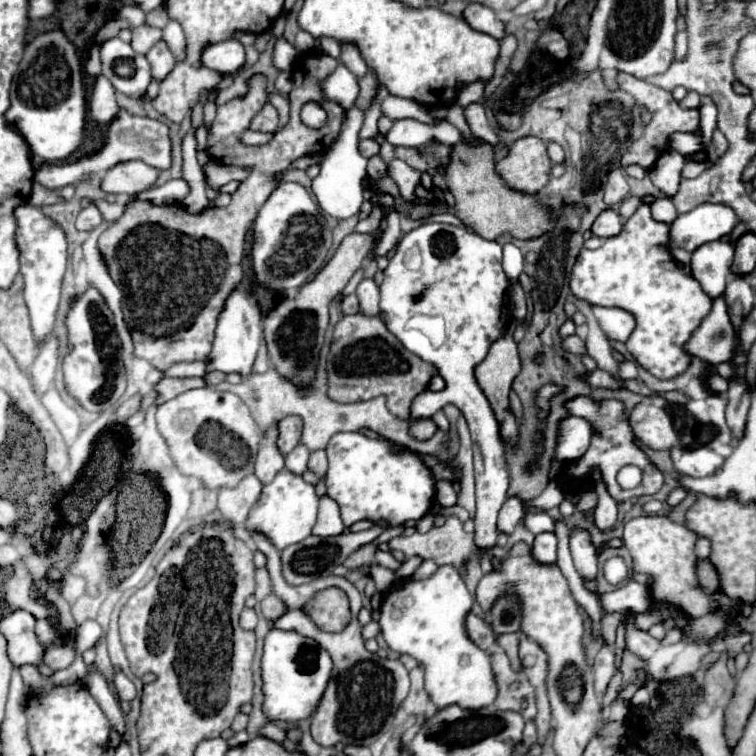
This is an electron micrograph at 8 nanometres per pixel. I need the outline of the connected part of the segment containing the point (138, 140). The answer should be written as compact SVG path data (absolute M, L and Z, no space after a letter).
M119 110L117 116L113 118L113 122L107 126L107 138L101 146L99 152L89 154L79 158L73 164L45 164L37 174L35 180L39 184L43 184L45 188L63 188L63 186L71 186L77 184L79 180L97 174L97 172L105 172L107 168L111 168L113 164L119 162L127 162L127 160L141 160L153 168L165 170L171 164L171 142L169 142L169 130L163 122L159 120L151 120L145 116L133 116L127 110Z

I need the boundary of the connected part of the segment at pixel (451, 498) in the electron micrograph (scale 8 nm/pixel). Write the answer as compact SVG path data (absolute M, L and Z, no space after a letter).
M437 480L435 482L436 500L440 502L442 507L450 507L457 502L457 494L453 488L452 483Z

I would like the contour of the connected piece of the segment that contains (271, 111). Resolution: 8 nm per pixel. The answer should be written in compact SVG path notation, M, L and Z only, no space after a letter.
M265 106L255 116L255 120L251 122L251 130L265 132L265 134L275 134L279 130L279 112L273 106Z

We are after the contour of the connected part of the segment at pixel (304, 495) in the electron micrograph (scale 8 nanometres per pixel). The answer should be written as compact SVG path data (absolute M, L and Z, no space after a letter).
M283 470L283 472L279 472L279 476L275 476L275 480L271 484L263 486L259 502L251 508L251 512L245 520L247 530L263 534L277 550L283 550L311 534L315 518L317 518L317 502L319 502L319 498L315 496L315 486L311 486L303 478L291 476L291 472Z

